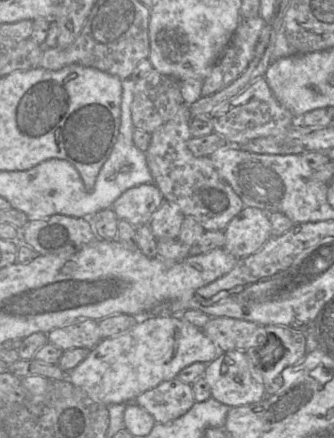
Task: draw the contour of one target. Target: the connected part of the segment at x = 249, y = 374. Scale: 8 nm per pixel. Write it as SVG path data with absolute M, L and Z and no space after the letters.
M233 350L222 353L219 357L210 362L206 367L203 377L210 386L212 398L230 407L238 407L254 404L265 398L266 390L263 381L262 370L267 369L259 369L258 367L255 367L253 364L251 364L245 352Z

